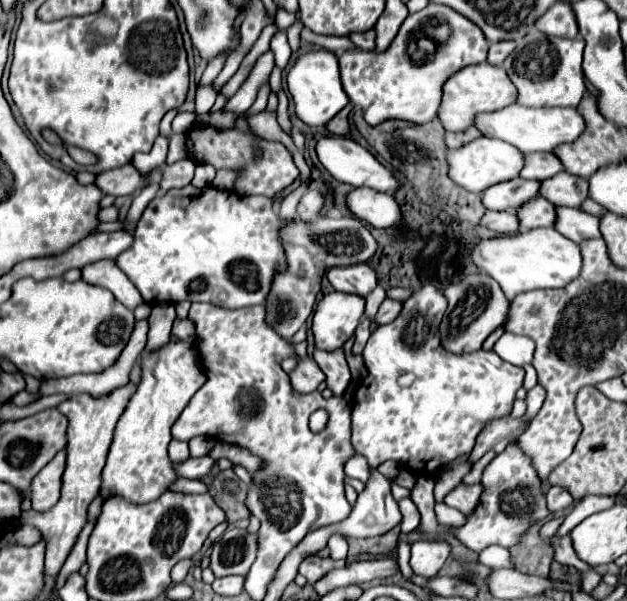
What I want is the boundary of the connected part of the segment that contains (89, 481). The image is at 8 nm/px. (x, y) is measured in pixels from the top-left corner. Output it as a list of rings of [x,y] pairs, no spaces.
[[[127,384],[127,386],[117,388],[115,392],[111,392],[109,396],[103,396],[103,398],[91,398],[89,394],[77,394],[77,396],[71,396],[57,406],[57,410],[63,416],[67,416],[67,420],[69,420],[69,428],[67,428],[69,454],[67,454],[67,468],[65,468],[63,480],[61,480],[61,498],[51,510],[47,510],[43,514],[29,510],[21,516],[23,524],[31,524],[31,526],[39,528],[39,532],[47,540],[45,572],[51,576],[59,574],[65,558],[69,556],[71,548],[77,542],[81,528],[87,522],[87,508],[93,502],[93,498],[99,494],[101,470],[105,466],[107,450],[111,446],[111,440],[113,440],[115,424],[117,424],[119,416],[123,414],[125,404],[129,402],[133,392],[135,392],[135,386]]]

